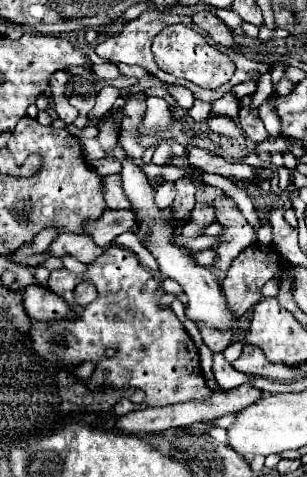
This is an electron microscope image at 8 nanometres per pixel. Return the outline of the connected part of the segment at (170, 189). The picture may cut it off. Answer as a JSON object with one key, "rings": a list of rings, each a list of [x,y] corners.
{"rings":[[[163,180],[163,182],[156,187],[155,202],[160,209],[171,206],[174,201],[174,194],[176,194],[175,182]]]}

